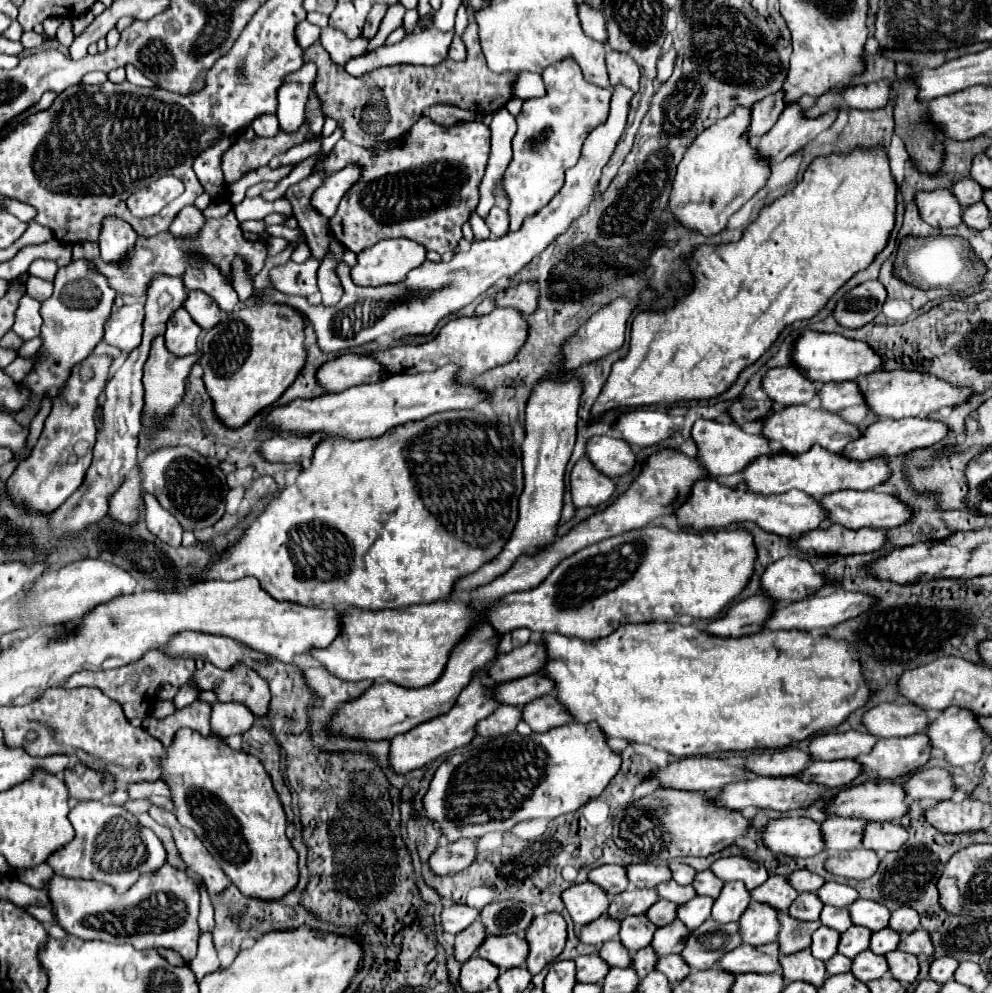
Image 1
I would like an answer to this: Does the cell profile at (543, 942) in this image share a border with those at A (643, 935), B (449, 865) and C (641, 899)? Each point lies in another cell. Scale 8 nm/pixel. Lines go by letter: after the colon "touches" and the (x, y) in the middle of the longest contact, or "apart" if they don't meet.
A: apart
B: apart
C: apart

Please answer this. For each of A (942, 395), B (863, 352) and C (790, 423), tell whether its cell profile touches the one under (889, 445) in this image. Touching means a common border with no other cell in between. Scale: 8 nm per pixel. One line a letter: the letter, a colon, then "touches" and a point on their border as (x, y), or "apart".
A: touches (893, 419)
B: apart
C: touches (853, 440)

